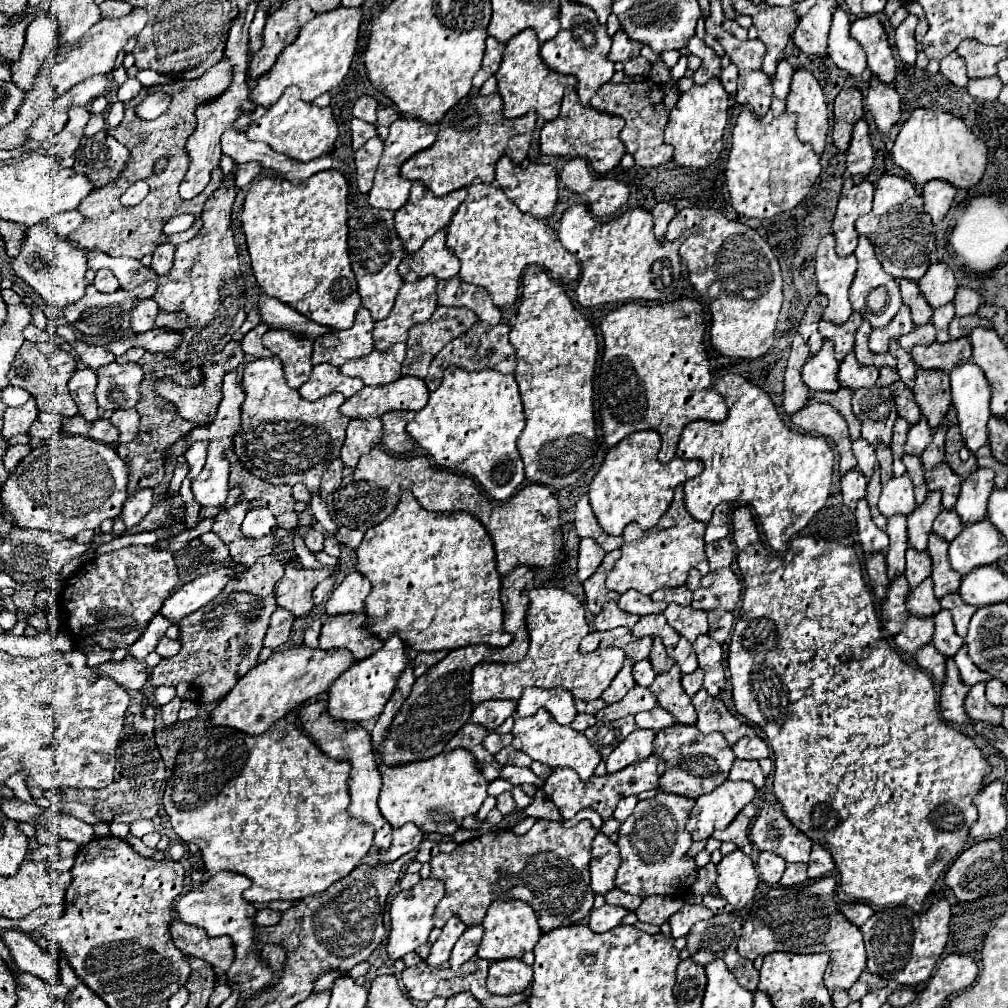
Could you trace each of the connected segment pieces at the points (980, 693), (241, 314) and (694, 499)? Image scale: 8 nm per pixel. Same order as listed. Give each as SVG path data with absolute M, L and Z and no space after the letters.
M973 684L969 696L965 696L965 712L971 720L983 720L989 724L1001 724L1001 708L995 708L985 698L985 684Z
M227 176L219 188L209 196L205 202L201 220L203 226L197 232L195 238L183 242L177 246L175 252L175 264L169 272L169 276L157 276L151 268L145 268L135 258L111 258L103 252L89 252L89 266L93 270L109 268L115 278L119 280L123 290L129 290L129 284L135 288L137 284L143 284L145 280L153 280L157 284L157 292L153 300L167 312L185 312L189 316L189 326L183 330L183 344L177 352L173 352L173 358L189 364L189 366L201 366L211 360L215 352L219 352L231 336L239 330L239 326L245 320L245 286L239 272L237 262L237 248L233 242L233 230L231 230L231 208L235 202L235 176Z
M725 374L713 382L713 388L727 402L727 408L729 408L727 418L721 424L713 424L709 420L689 422L681 434L679 448L677 448L679 458L695 458L705 464L699 476L683 484L685 486L685 508L699 522L707 522L719 502L745 504L757 514L769 546L775 552L783 552L791 536L809 524L809 520L815 516L817 510L823 508L825 500L831 494L831 472L833 472L833 458L835 458L833 448L821 436L799 434L787 428L781 416L777 414L769 394L763 392L759 386L747 382L743 376Z

